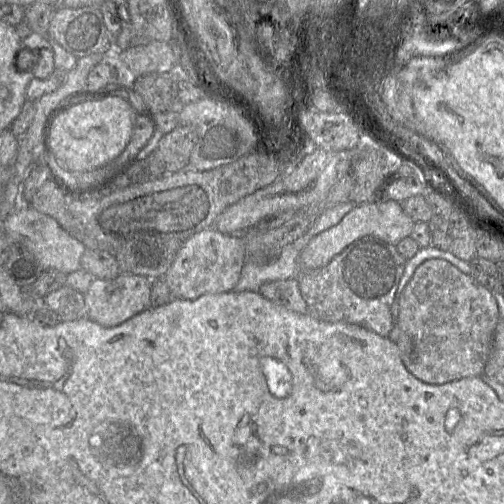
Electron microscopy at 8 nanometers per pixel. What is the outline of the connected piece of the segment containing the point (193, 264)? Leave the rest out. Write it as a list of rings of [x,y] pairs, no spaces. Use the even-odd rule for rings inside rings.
[[[209,227],[186,240],[164,279],[173,298],[195,299],[204,294],[229,292],[236,286],[245,262],[246,248],[240,235],[227,235]]]

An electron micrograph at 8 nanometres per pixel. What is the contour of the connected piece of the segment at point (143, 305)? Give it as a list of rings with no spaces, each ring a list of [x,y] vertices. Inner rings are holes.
[[[121,273],[114,279],[95,278],[84,293],[85,316],[104,326],[117,326],[150,306],[152,280],[148,277]]]

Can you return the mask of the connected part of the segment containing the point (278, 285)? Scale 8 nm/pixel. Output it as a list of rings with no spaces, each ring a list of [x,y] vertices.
[[[297,278],[268,281],[258,292],[266,299],[300,314],[308,314],[307,303],[302,297]]]

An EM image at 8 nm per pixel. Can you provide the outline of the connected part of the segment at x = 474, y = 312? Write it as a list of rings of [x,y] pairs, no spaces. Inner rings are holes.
[[[428,259],[417,267],[400,297],[396,344],[407,370],[423,382],[444,384],[480,376],[499,320],[498,304],[489,290],[447,260]]]

